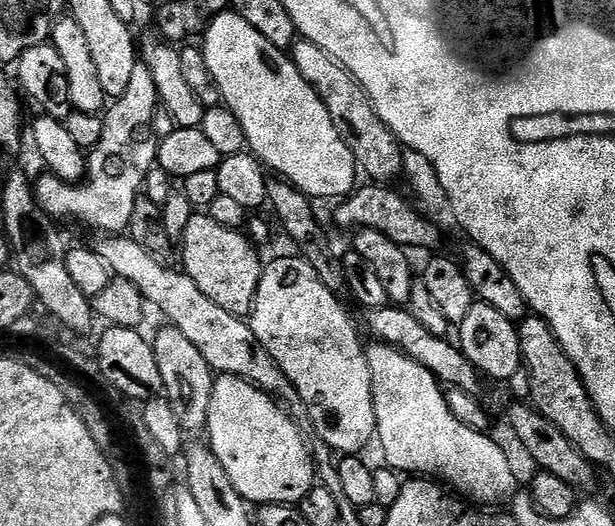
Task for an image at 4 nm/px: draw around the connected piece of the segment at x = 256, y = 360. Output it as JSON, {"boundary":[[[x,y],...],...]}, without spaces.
{"boundary":[[[105,235],[96,242],[97,253],[105,261],[110,274],[127,279],[127,283],[135,283],[139,291],[145,296],[146,302],[153,305],[166,318],[168,324],[173,325],[207,359],[214,374],[230,373],[252,385],[259,386],[264,393],[276,399],[283,406],[286,413],[298,423],[309,421],[309,409],[303,403],[299,391],[295,391],[293,384],[283,375],[281,368],[271,359],[271,355],[261,346],[259,339],[255,339],[255,331],[249,326],[248,320],[242,319],[231,311],[223,311],[219,303],[211,303],[199,287],[180,268],[164,269],[143,246],[132,241],[129,235]]]}

